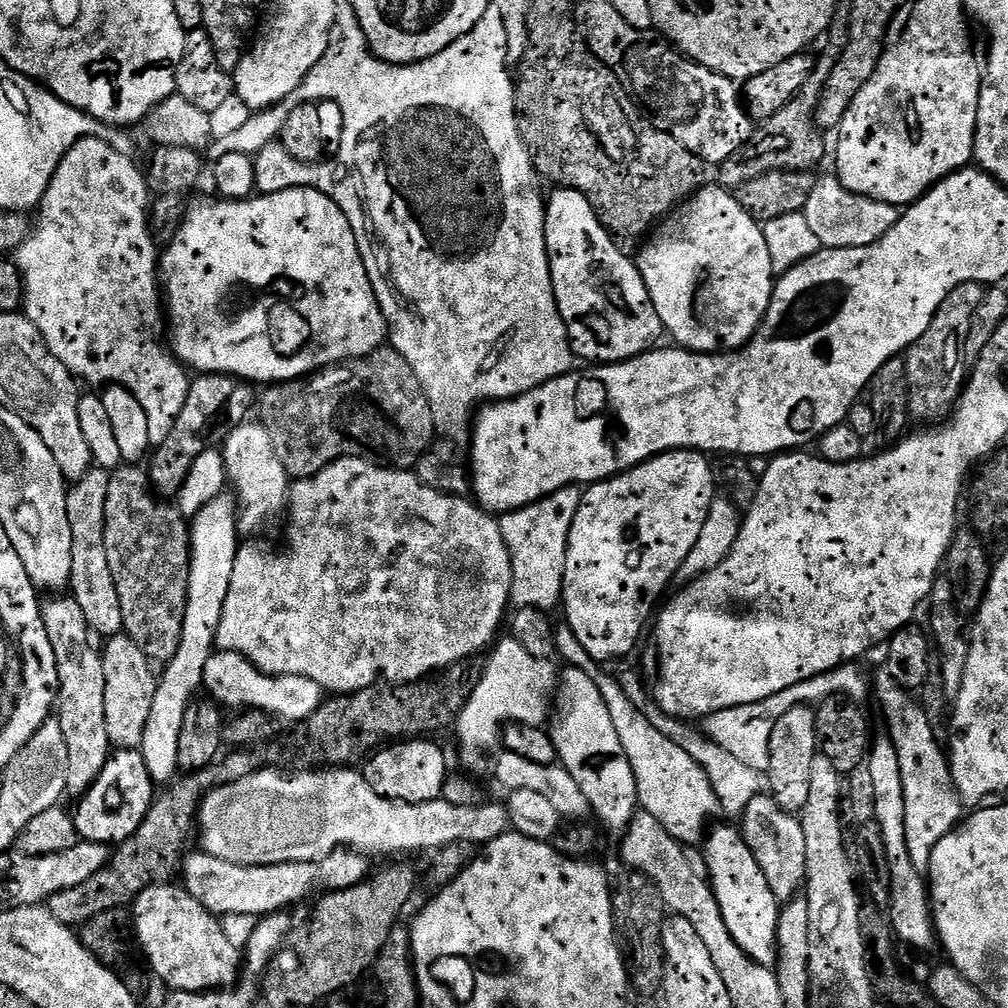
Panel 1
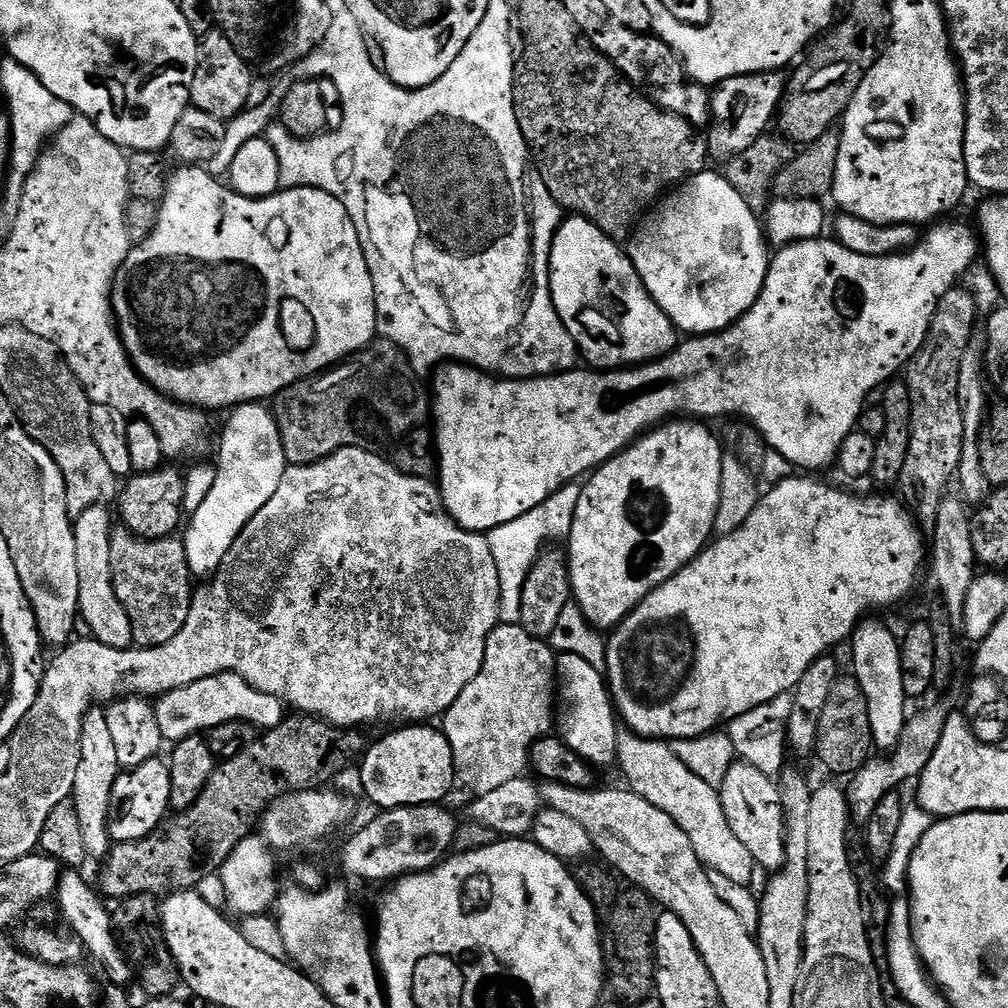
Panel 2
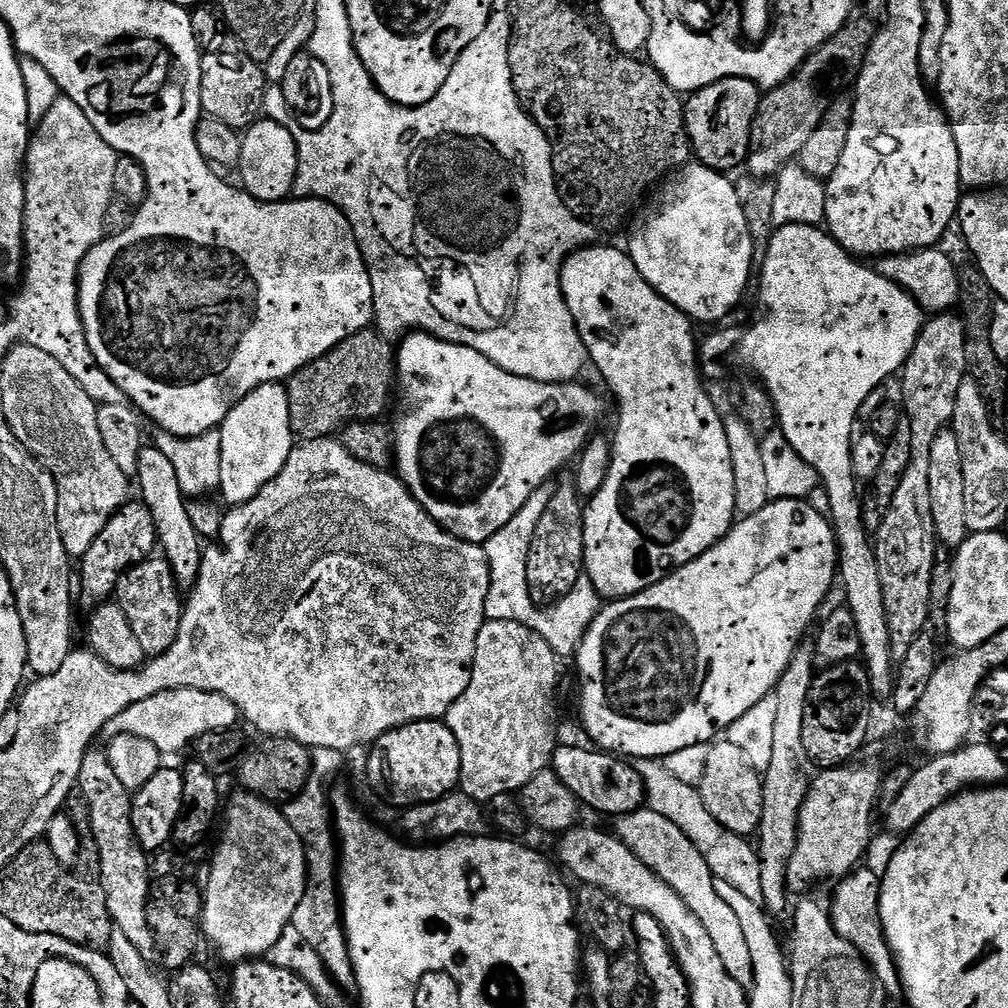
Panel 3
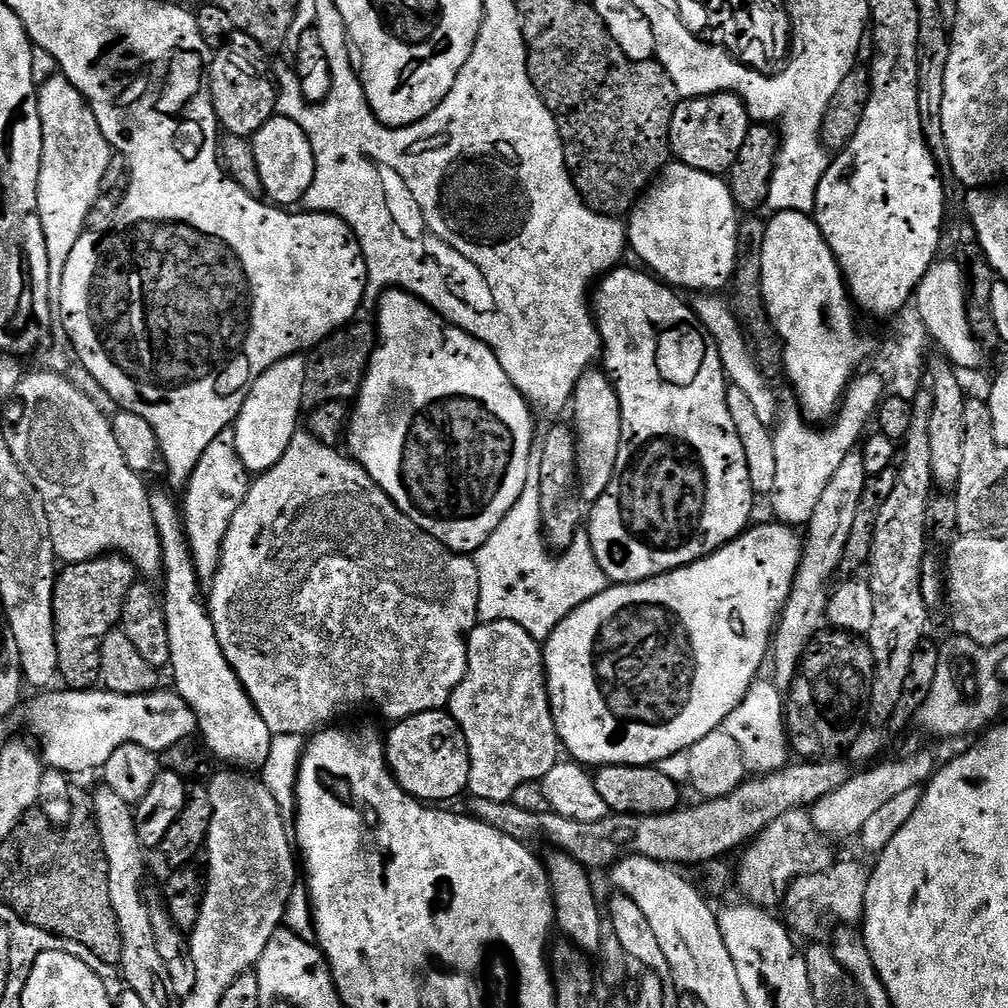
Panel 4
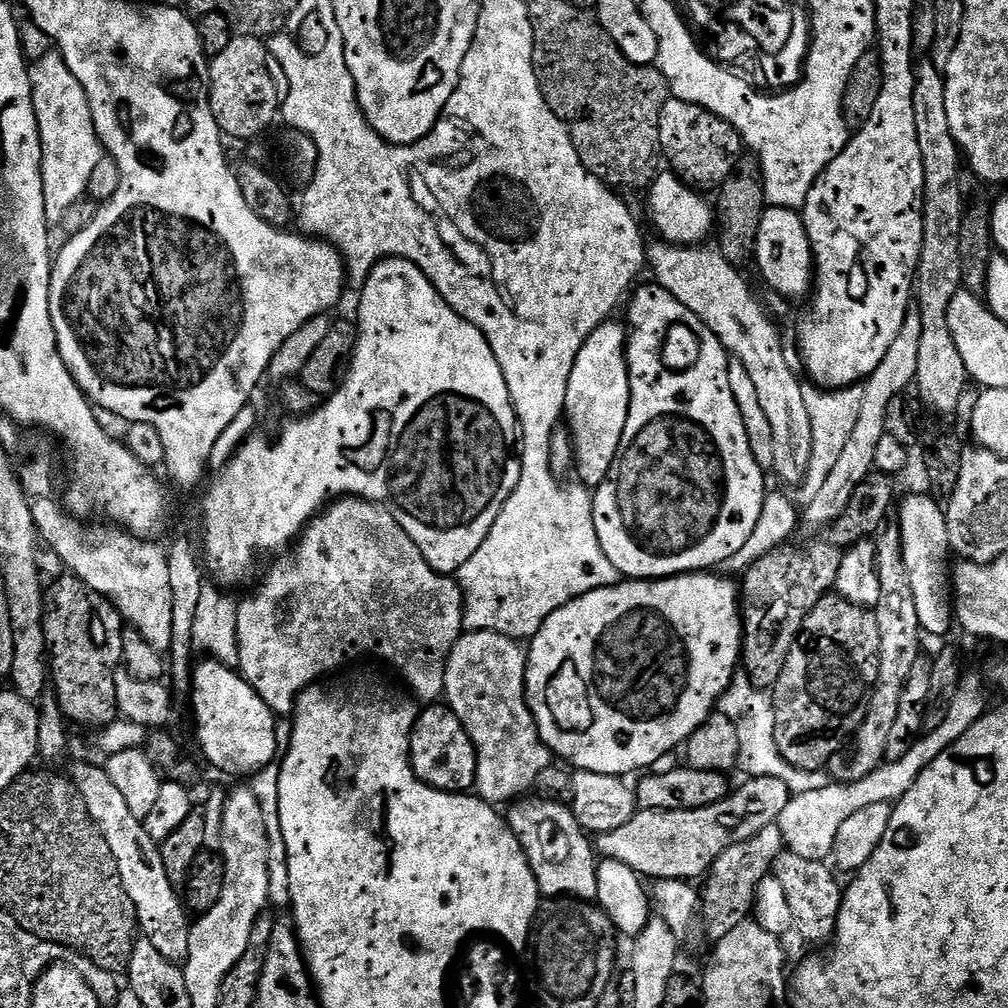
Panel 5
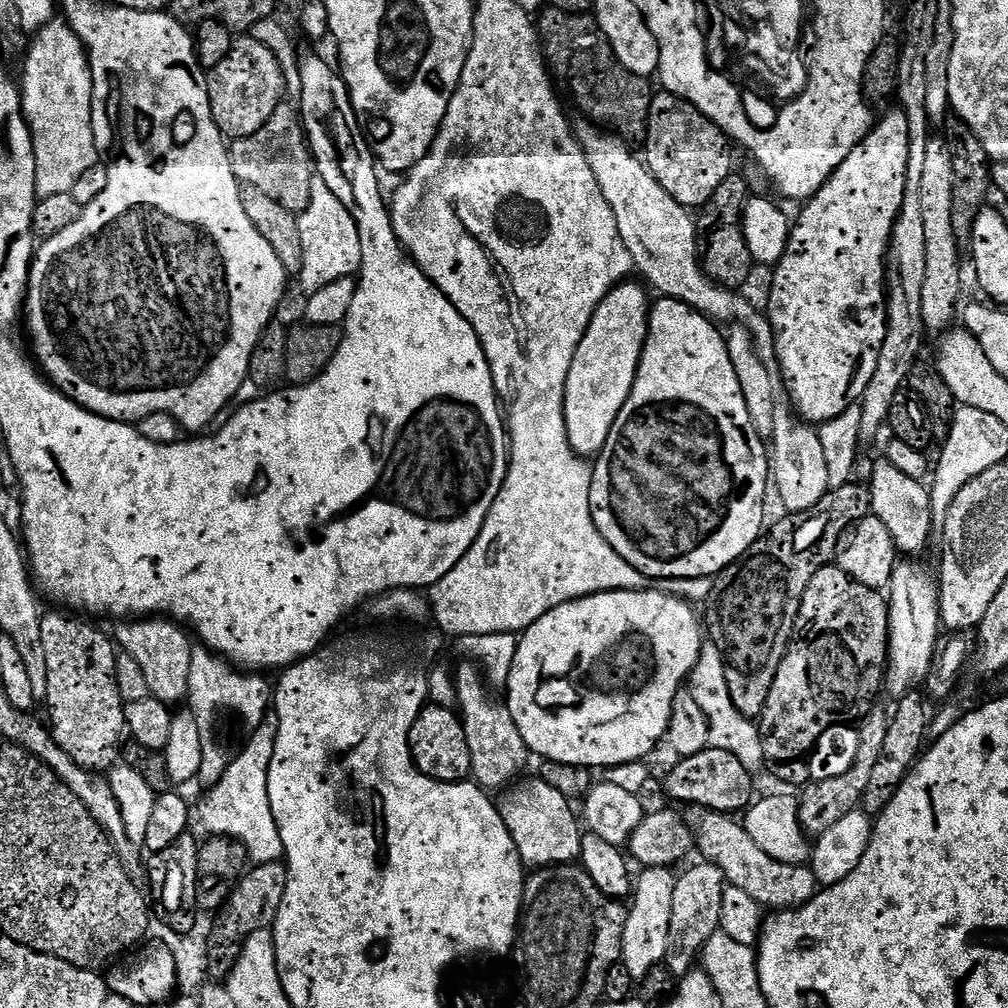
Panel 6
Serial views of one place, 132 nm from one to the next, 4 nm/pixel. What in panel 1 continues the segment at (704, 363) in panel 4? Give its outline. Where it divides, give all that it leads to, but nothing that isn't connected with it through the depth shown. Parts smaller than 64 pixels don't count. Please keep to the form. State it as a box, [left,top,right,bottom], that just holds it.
[544,187,718,661]

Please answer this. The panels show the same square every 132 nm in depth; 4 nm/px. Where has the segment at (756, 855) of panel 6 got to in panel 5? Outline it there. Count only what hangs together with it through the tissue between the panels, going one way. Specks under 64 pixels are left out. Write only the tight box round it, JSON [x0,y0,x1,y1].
[771,850,842,941]

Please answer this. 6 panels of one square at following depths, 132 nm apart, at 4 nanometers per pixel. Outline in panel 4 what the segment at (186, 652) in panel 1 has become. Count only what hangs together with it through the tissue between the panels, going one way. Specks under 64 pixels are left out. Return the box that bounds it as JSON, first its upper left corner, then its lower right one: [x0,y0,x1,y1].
[234,355,308,474]

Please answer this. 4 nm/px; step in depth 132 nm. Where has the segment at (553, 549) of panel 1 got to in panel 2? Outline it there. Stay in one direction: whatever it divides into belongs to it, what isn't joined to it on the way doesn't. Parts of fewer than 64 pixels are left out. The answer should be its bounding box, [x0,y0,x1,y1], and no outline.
[487,482,581,624]

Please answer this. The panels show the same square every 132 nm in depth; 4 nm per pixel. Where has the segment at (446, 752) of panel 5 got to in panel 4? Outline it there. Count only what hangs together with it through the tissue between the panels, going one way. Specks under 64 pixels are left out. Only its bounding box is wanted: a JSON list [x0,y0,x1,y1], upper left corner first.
[386,710,470,802]

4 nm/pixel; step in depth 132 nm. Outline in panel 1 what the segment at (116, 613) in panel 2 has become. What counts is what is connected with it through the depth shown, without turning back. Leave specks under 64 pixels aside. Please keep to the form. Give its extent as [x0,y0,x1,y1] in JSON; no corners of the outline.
[66,466,124,638]

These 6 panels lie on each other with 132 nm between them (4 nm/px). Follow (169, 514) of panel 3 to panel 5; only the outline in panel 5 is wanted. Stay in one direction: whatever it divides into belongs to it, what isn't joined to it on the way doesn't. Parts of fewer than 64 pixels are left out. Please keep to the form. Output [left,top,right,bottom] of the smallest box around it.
[190,658,278,776]

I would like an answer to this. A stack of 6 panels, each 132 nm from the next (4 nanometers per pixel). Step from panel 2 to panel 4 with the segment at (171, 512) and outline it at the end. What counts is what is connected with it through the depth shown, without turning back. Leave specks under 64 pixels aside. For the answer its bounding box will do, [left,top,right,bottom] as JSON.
[54,554,138,690]

